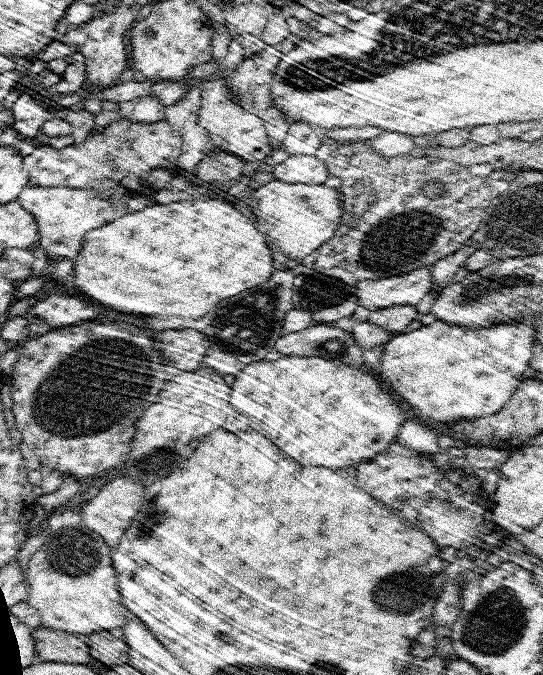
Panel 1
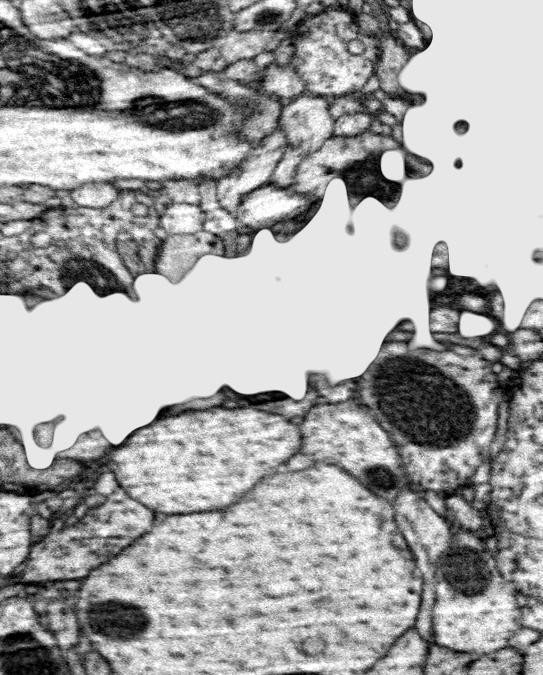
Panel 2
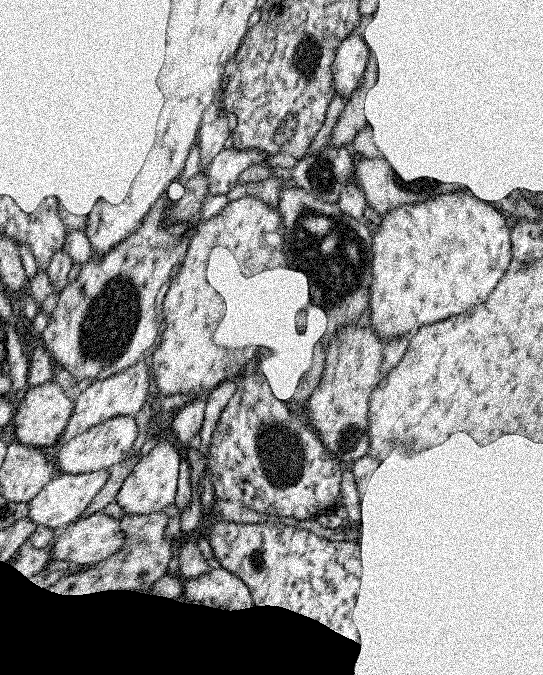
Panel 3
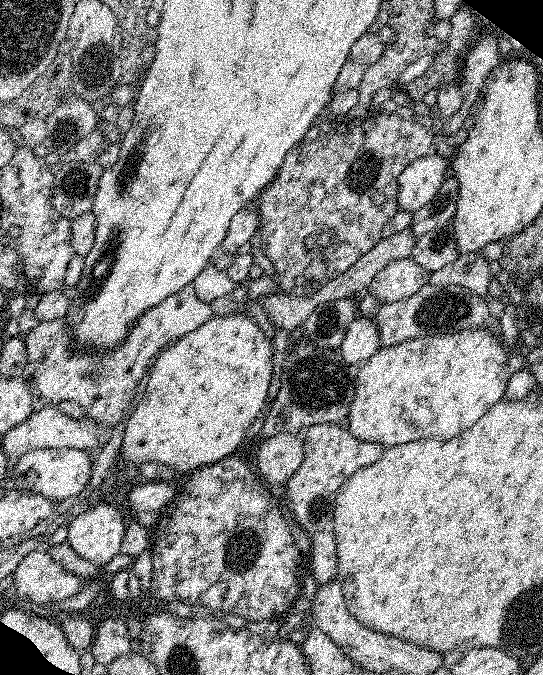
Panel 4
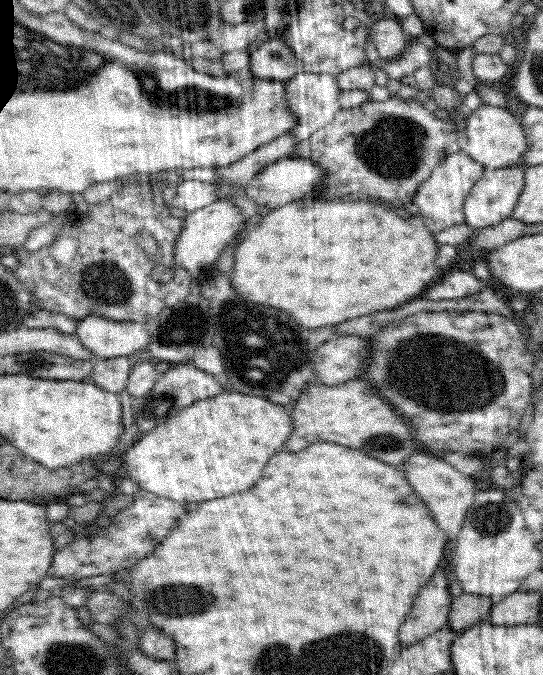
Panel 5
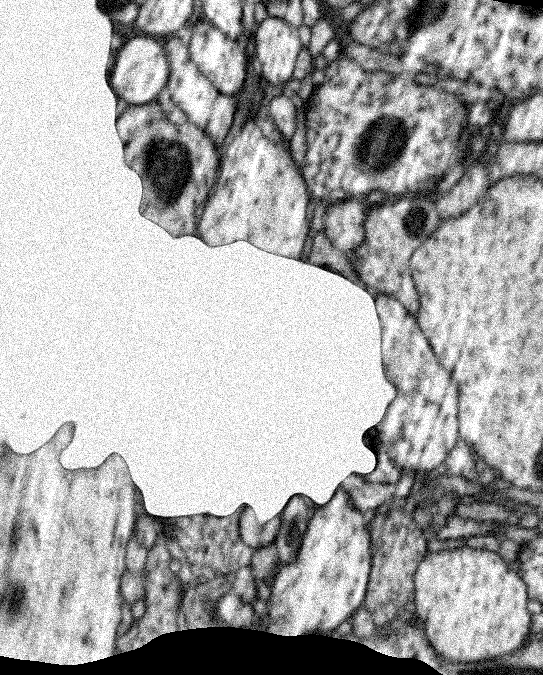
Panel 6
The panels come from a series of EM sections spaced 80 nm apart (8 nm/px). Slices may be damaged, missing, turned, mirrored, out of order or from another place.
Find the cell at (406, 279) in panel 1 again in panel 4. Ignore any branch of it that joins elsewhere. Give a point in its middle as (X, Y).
(420, 181)

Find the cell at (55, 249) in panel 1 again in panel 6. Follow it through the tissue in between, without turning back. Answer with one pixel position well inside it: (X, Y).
(204, 106)

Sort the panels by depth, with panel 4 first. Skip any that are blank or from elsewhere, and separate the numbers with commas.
4, 6, 3, 5, 2, 1

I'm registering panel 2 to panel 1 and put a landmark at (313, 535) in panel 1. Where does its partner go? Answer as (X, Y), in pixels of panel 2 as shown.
(206, 568)

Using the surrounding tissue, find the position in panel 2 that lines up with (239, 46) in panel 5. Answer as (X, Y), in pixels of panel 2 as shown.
(242, 56)

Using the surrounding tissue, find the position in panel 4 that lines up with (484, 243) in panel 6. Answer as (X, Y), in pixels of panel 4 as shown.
(373, 557)

